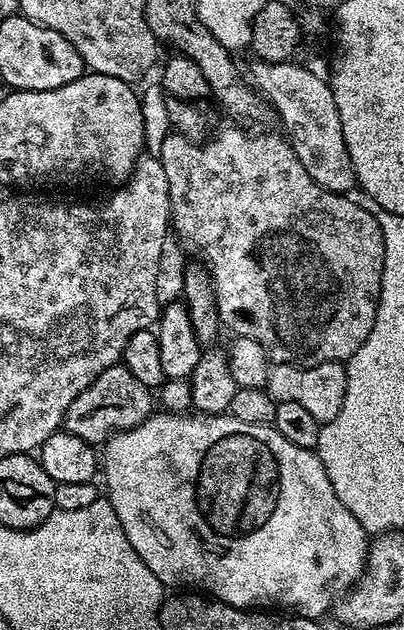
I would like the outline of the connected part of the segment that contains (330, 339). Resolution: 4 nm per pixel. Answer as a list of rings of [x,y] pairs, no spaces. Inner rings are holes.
[[[217,128],[215,134],[210,135],[204,142],[198,142],[173,130],[167,138],[163,138],[159,158],[163,162],[163,171],[167,173],[172,231],[183,243],[194,244],[198,254],[202,256],[198,257],[207,265],[213,278],[222,325],[226,329],[230,328],[237,336],[255,338],[255,342],[263,346],[273,364],[294,364],[300,368],[310,368],[323,362],[348,362],[355,350],[359,350],[359,346],[367,342],[367,334],[371,334],[377,317],[377,297],[381,294],[385,247],[383,230],[379,222],[375,222],[375,214],[367,214],[367,210],[363,210],[363,206],[356,199],[349,200],[353,198],[340,192],[329,192],[316,184],[311,174],[303,170],[303,162],[299,162],[299,158],[293,153],[288,139],[281,134],[268,136],[261,132],[258,136],[252,136],[241,128]]]

